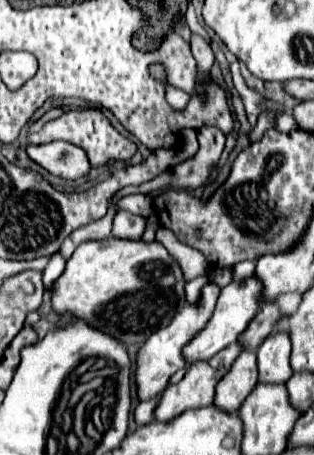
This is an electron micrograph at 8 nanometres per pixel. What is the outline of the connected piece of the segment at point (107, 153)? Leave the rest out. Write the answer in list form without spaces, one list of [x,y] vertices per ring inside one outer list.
[[[92,108],[68,110],[60,118],[46,122],[40,132],[28,136],[30,144],[46,144],[46,142],[52,142],[52,140],[64,140],[64,142],[70,142],[74,146],[80,146],[86,152],[86,156],[88,156],[88,160],[90,160],[90,164],[94,168],[96,166],[104,166],[110,160],[130,160],[134,156],[134,152],[136,152],[134,142],[130,142],[124,136],[120,136],[112,128],[108,118],[100,110],[92,110]]]

